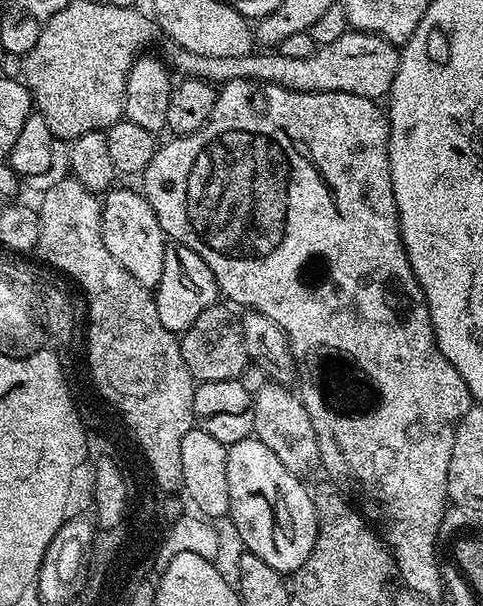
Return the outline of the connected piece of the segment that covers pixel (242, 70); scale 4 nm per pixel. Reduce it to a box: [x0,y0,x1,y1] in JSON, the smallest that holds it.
[172,28,401,100]

